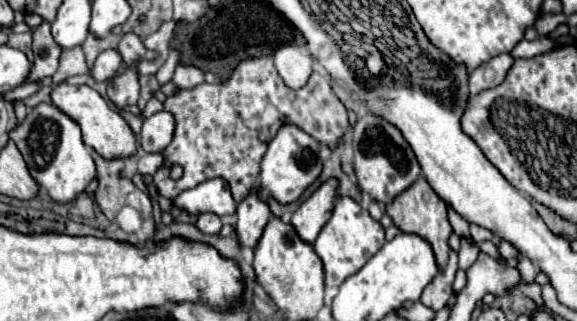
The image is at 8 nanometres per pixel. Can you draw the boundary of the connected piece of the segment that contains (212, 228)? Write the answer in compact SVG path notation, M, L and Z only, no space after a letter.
M202 213L196 221L196 227L202 231L202 233L220 233L222 229L222 219L218 215L212 215L212 213Z

